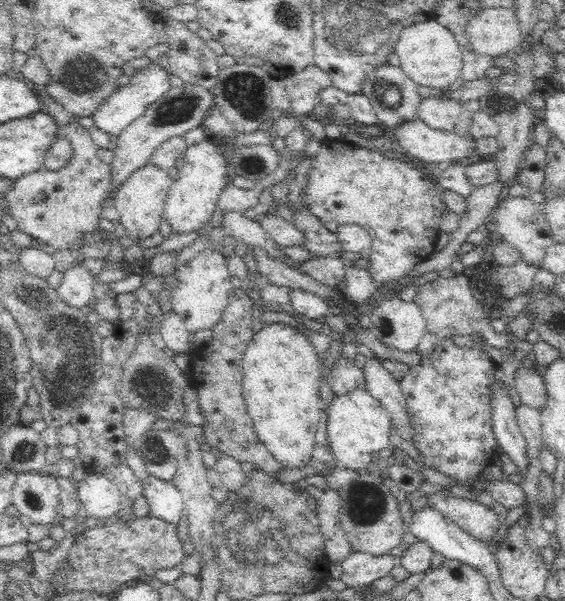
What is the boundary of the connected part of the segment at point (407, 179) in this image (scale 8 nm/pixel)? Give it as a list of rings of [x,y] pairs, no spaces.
[[[323,142],[320,146],[320,149],[313,154],[309,155],[311,158],[311,165],[308,169],[308,172],[305,174],[307,183],[302,188],[301,191],[301,201],[300,204],[305,210],[308,210],[309,213],[315,215],[318,218],[321,218],[323,221],[333,221],[338,225],[349,224],[349,225],[359,225],[361,228],[365,229],[371,237],[371,246],[366,249],[363,254],[365,260],[368,261],[368,269],[371,273],[371,279],[375,283],[376,287],[389,286],[394,281],[399,281],[405,279],[409,276],[410,272],[427,256],[429,256],[429,251],[433,251],[433,248],[438,240],[438,236],[441,233],[439,228],[439,220],[443,213],[447,212],[446,205],[443,203],[442,193],[439,187],[437,186],[437,180],[429,172],[423,173],[422,170],[409,165],[409,162],[398,160],[392,160],[385,158],[381,152],[377,152],[373,149],[359,147],[357,145],[345,144],[344,142]]]

